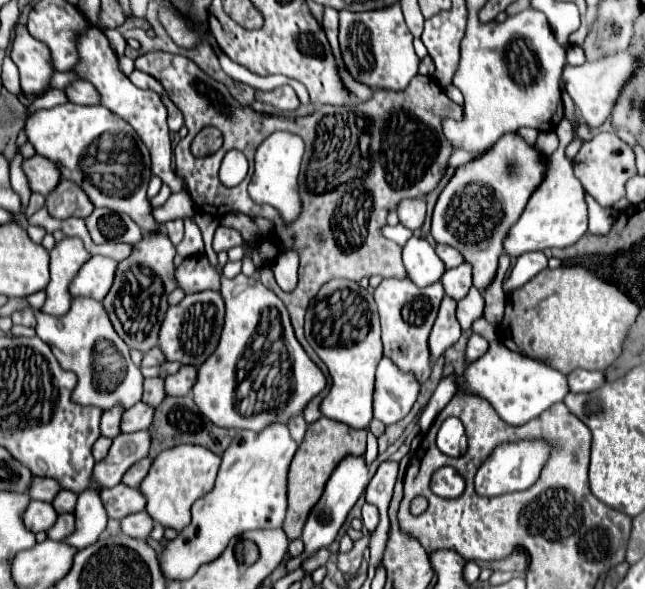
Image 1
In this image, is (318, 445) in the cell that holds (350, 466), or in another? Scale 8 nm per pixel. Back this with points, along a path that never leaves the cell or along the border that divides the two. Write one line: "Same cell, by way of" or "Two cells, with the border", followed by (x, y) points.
Two cells, with the border (303, 531), (311, 509), (315, 507), (323, 496), (325, 485), (333, 471), (337, 468), (337, 465), (340, 465), (345, 457), (363, 456)

